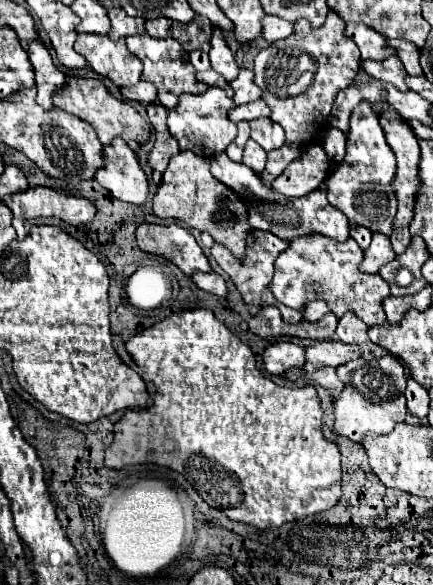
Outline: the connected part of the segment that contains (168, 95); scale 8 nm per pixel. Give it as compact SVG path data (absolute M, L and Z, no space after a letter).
M135 34L135 36L127 38L127 48L131 50L131 54L135 54L141 60L141 64L143 64L141 80L155 84L157 102L161 106L175 108L175 104L183 92L203 94L207 90L207 84L203 84L195 78L195 68L189 60L189 54L175 40L155 40L147 34Z

